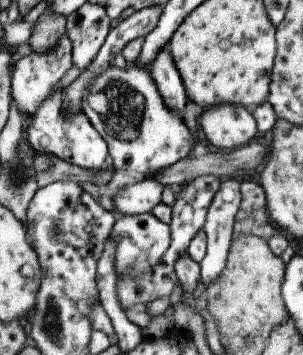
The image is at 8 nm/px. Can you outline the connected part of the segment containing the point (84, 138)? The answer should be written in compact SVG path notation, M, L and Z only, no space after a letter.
M64 89L51 90L48 98L29 116L30 122L26 128L26 142L32 146L37 154L54 155L60 160L71 162L73 165L93 170L102 170L107 165L107 144L88 122L82 111L65 115L60 105Z

